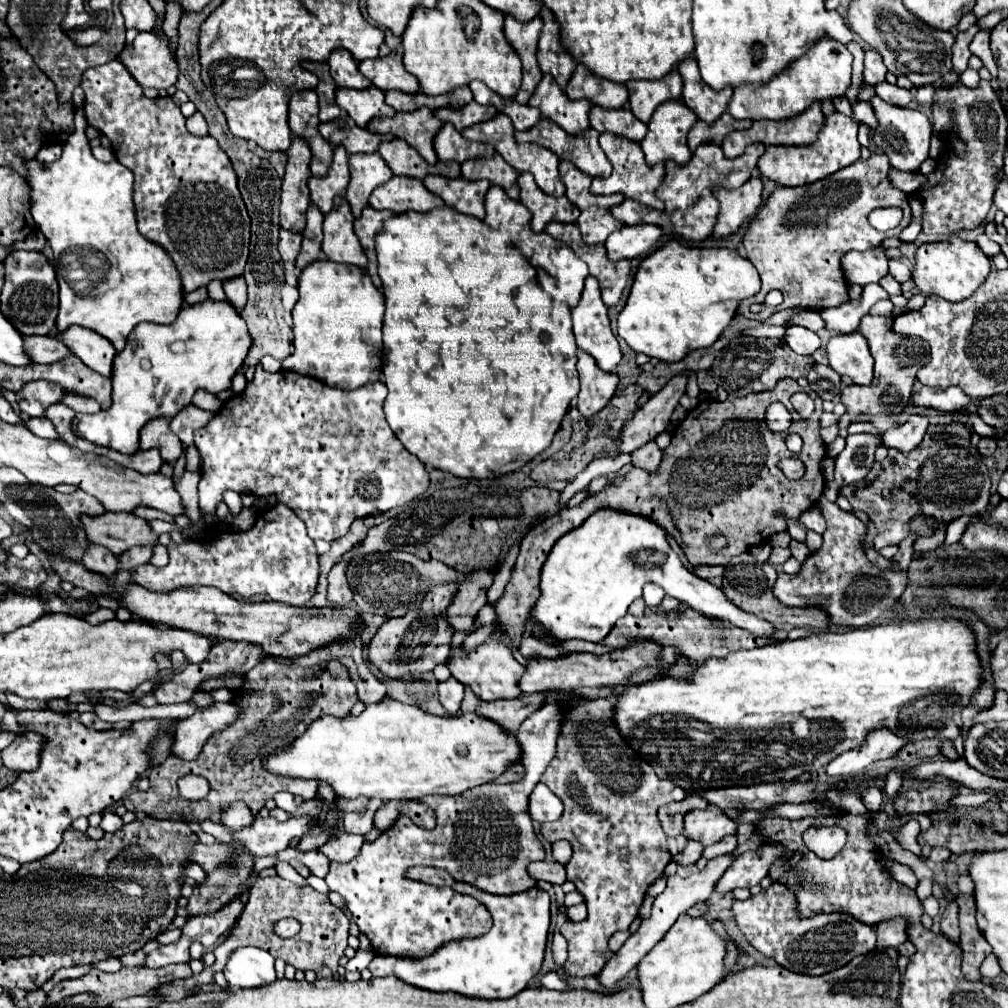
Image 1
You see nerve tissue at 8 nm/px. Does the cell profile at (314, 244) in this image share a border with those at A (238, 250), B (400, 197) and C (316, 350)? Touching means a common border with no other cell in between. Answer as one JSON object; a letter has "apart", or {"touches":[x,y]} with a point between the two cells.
{"A":"apart","B":"apart","C":{"touches":[310,263]}}

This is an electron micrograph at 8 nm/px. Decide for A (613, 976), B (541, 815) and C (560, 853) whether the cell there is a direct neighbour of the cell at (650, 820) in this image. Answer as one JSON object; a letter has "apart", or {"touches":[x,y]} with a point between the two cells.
{"A":{"touches":[605,964]},"B":{"touches":[558,798]},"C":{"touches":[570,846]}}

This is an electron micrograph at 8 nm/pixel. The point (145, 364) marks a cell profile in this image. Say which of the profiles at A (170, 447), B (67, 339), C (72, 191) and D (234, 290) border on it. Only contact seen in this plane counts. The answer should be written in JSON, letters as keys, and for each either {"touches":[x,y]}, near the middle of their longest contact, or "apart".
{"A":{"touches":[145,424]},"B":{"touches":[112,364]},"C":{"touches":[150,322]},"D":{"touches":[232,305]}}

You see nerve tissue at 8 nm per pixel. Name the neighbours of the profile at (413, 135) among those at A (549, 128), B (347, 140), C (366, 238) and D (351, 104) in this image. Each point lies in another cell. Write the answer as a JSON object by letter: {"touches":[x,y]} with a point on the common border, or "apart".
{"A":"apart","B":{"touches":[379,133]},"C":"apart","D":{"touches":[380,117]}}

